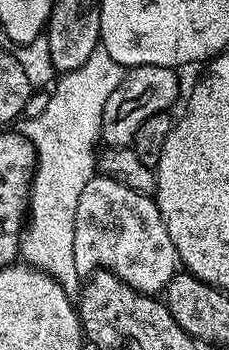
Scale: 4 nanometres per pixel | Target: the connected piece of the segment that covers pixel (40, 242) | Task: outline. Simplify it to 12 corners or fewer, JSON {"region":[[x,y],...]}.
{"region":[[100,42],[16,130],[38,158],[20,256],[80,291],[76,210],[125,73]]}

